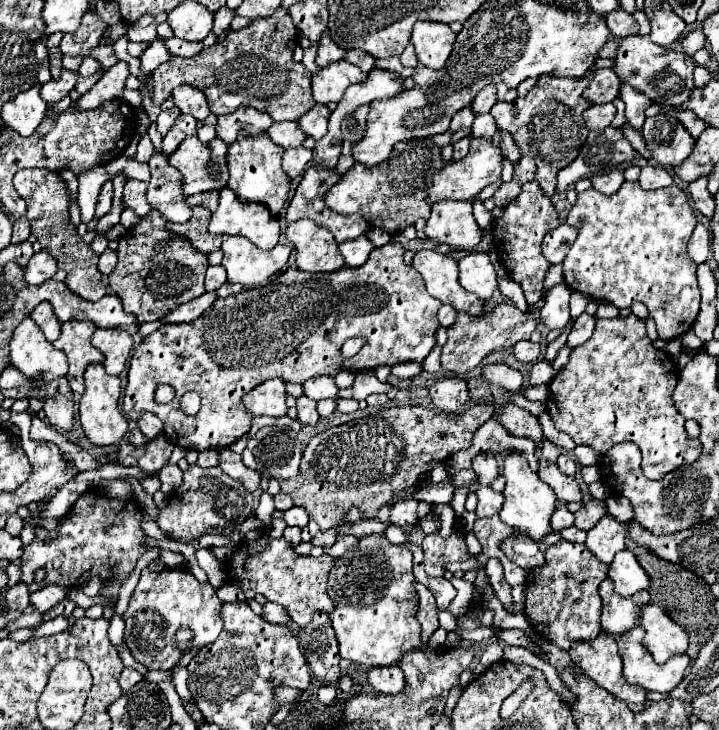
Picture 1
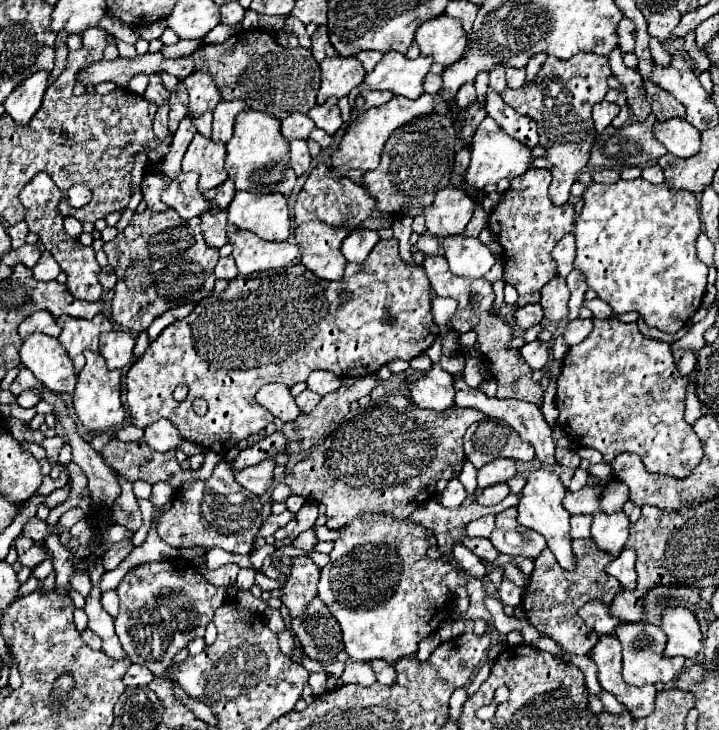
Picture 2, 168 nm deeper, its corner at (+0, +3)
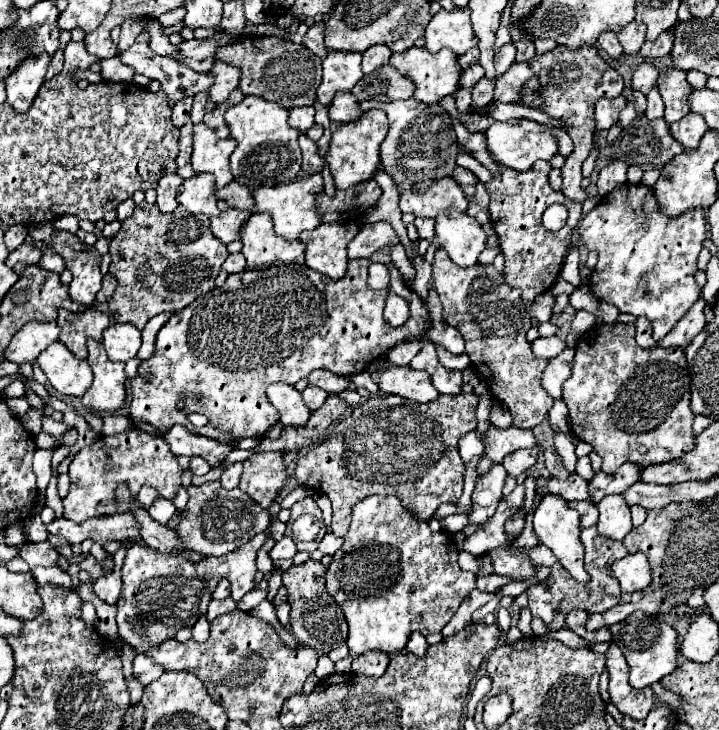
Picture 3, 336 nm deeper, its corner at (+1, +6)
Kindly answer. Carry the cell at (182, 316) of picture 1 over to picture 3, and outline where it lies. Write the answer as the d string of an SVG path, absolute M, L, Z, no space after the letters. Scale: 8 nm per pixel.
M164 312L164 314L158 314L158 316L154 316L152 320L148 320L148 324L144 326L144 330L142 330L142 346L140 346L140 350L138 350L138 358L142 358L142 360L146 360L148 356L152 356L152 352L154 352L154 340L156 340L156 334L158 334L158 330L172 318L174 314L168 314L168 312Z

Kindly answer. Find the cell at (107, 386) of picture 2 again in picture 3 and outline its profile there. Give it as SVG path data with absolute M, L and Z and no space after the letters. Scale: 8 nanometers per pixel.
M88 338L86 346L88 346L88 364L94 372L94 380L88 392L80 398L82 406L86 406L94 414L118 412L124 406L126 398L124 364L108 360L104 346L92 338Z

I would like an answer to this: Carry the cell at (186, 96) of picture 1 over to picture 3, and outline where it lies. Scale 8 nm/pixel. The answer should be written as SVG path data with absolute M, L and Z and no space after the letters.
M218 60L208 74L214 78L212 88L208 88L208 100L210 100L212 104L220 104L220 102L228 100L230 92L232 92L234 88L238 88L240 70L234 68L234 66L230 66L230 64L224 64L224 62Z

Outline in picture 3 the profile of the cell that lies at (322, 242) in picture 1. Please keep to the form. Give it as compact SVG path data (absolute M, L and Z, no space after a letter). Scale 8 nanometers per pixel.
M320 224L312 232L302 232L300 240L306 242L306 266L330 276L332 280L340 280L346 274L346 246L360 230L358 224Z

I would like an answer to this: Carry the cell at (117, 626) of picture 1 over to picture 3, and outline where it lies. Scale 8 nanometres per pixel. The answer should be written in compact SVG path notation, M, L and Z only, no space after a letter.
M120 548L114 554L114 570L108 576L102 576L94 582L94 592L100 600L108 602L108 604L116 604L118 596L120 596L120 574L122 574L122 560L124 560L126 548Z

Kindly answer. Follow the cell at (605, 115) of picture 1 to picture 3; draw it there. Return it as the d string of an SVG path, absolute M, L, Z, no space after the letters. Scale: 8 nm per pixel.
M618 96L618 98L602 98L596 102L596 130L608 130L612 124L618 122L618 114L624 108L626 98Z

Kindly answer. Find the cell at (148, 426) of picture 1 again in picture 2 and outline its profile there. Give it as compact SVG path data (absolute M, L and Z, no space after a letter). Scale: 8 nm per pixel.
M159 419L155 423L151 423L145 429L145 441L149 443L149 447L153 447L159 453L167 453L171 449L179 449L181 443L185 441L177 427L169 421L169 419Z

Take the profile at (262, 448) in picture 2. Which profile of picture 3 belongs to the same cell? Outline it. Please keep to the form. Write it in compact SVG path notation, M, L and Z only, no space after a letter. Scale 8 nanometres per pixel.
M234 462L234 464L230 464L230 466L224 470L222 478L220 478L222 486L228 488L228 490L236 488L238 482L240 482L240 474L242 474L242 462Z

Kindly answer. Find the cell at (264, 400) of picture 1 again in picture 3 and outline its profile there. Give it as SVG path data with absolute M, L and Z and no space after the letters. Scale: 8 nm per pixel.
M270 384L268 390L266 390L266 396L268 400L274 404L274 408L278 410L280 414L280 422L284 426L304 426L308 416L310 416L310 410L304 406L302 402L302 396L300 392L294 388L294 386L288 386L288 384Z

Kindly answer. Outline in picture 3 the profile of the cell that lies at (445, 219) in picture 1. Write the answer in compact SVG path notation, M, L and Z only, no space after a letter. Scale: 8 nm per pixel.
M442 178L434 182L426 192L404 192L400 196L400 210L412 212L416 218L436 218L444 208L456 208L460 212L468 210L468 200L462 188L452 178Z

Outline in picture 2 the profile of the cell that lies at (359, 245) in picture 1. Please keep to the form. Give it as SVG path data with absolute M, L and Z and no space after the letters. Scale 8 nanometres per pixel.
M355 229L351 231L341 247L341 253L349 263L361 263L367 259L371 249L377 245L379 235L377 231L365 231L365 229Z

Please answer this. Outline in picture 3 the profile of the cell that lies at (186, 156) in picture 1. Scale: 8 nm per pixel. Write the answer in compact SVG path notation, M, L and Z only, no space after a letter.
M196 124L190 164L196 172L210 172L216 178L214 188L224 188L232 180L228 158L234 148L236 142L232 138L222 140L206 124Z

